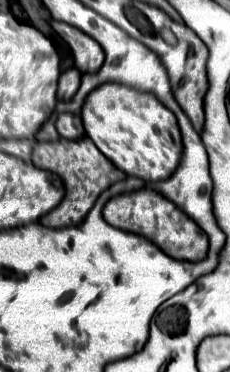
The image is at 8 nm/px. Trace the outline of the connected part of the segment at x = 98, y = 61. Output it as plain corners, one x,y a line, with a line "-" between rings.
52,20
52,28
72,48
74,66
80,72
96,72
102,66
104,50
92,36
86,36
82,30
74,26
66,26
64,22
58,20

